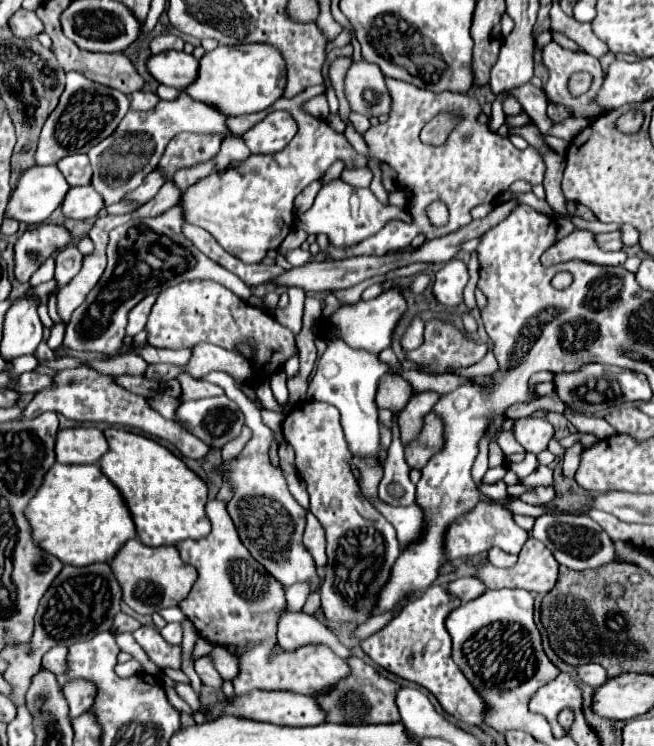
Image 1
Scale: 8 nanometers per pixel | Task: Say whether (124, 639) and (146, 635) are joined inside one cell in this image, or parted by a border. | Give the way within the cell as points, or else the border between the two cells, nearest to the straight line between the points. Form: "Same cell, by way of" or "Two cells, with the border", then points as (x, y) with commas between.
Two cells, with the border (133, 633), (135, 640), (141, 645), (141, 648), (143, 648), (143, 650), (147, 653), (149, 660), (151, 660), (153, 664), (156, 664), (160, 669)

